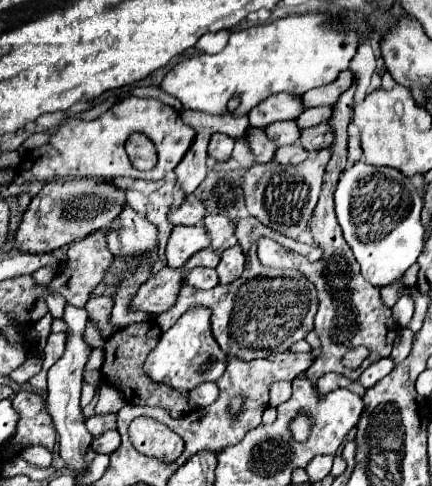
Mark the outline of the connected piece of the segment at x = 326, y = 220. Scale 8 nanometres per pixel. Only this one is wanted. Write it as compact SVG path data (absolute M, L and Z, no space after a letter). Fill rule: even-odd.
M352 85L334 105L336 107L336 115L330 121L332 129L336 131L336 143L332 147L332 159L328 163L328 171L324 175L324 185L322 185L322 193L320 193L320 201L316 207L316 215L312 217L310 223L310 231L314 235L316 245L324 251L322 259L312 263L308 271L304 271L304 275L316 285L318 289L318 299L320 299L320 309L316 315L316 327L314 331L320 335L322 339L322 355L316 359L316 363L310 367L310 371L306 373L306 379L316 387L318 379L326 373L340 373L346 375L350 381L358 381L360 373L372 365L374 361L388 357L392 351L392 343L398 337L400 327L396 329L396 321L392 319L392 311L384 307L382 299L380 299L380 289L372 287L370 283L364 281L364 277L360 275L360 267L348 247L348 243L342 237L342 229L336 221L336 213L334 213L334 189L338 185L338 179L342 175L342 171L348 167L346 161L346 127L350 123L350 115L352 115L352 95L354 95L356 85ZM364 345L370 349L370 357L364 361L364 367L352 371L346 369L342 365L342 357L348 349Z

